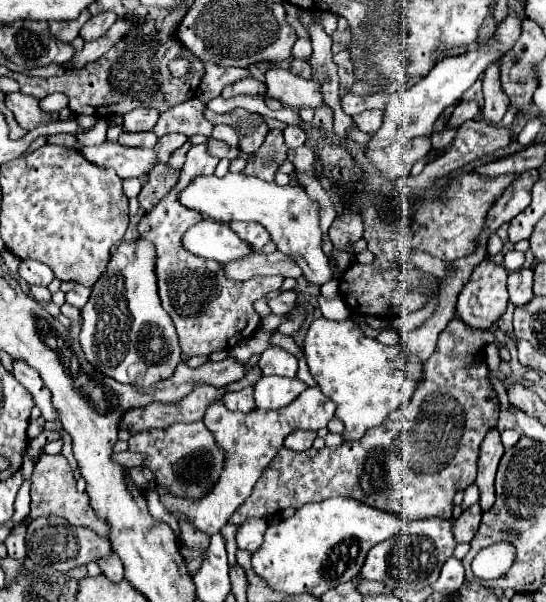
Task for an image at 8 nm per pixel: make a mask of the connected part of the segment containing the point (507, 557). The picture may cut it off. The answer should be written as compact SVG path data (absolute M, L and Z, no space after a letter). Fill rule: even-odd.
M497 542L481 550L473 560L473 574L477 578L499 578L509 572L515 560L515 546L511 542Z

